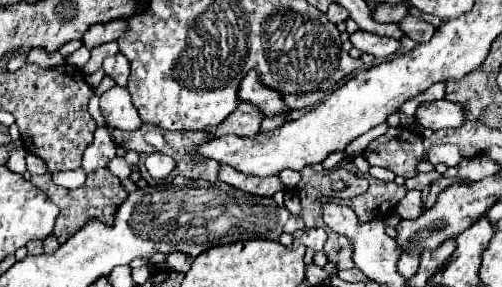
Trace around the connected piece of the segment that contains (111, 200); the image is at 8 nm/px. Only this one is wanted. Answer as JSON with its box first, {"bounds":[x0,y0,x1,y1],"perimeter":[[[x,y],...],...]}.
{"bounds":[31,168,127,244],"perimeter":[[[99,168],[95,172],[91,172],[85,180],[85,184],[81,188],[75,188],[75,190],[67,190],[67,188],[59,188],[51,182],[51,174],[41,174],[41,176],[31,176],[31,182],[49,196],[49,200],[53,204],[59,206],[59,216],[57,216],[57,222],[55,222],[55,228],[53,228],[53,234],[57,236],[59,244],[63,244],[69,234],[77,232],[77,228],[81,228],[89,218],[99,218],[99,220],[105,220],[111,218],[111,212],[109,208],[113,208],[113,212],[117,210],[117,206],[127,198],[127,192],[121,188],[121,180],[117,176],[113,176],[107,168]]]}

